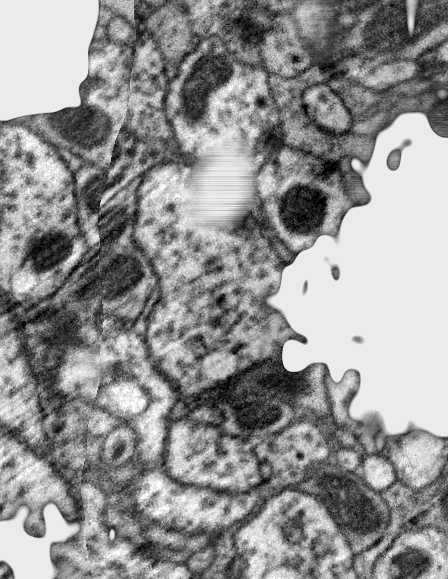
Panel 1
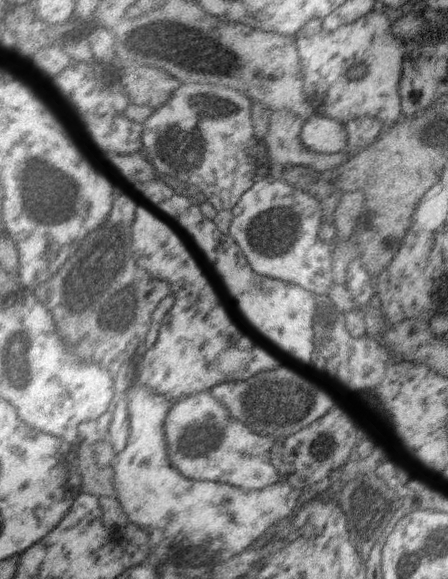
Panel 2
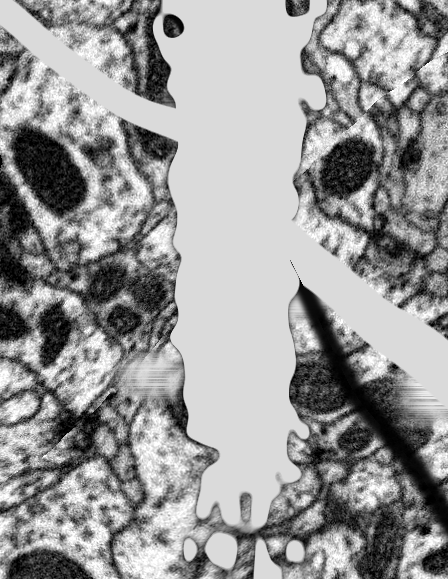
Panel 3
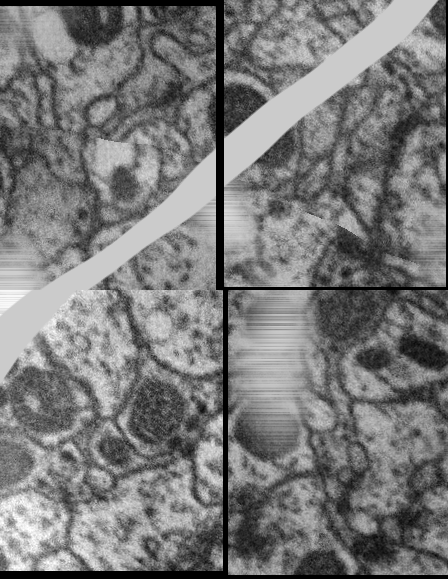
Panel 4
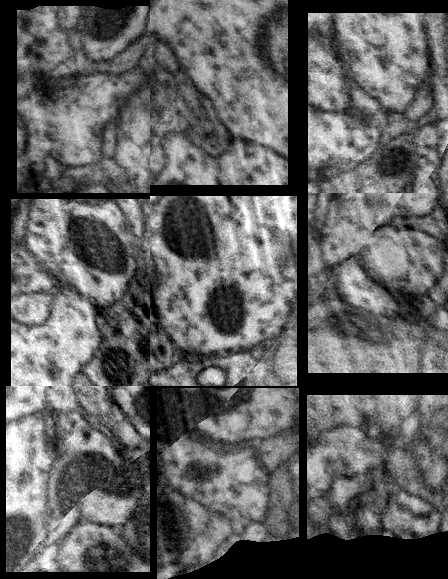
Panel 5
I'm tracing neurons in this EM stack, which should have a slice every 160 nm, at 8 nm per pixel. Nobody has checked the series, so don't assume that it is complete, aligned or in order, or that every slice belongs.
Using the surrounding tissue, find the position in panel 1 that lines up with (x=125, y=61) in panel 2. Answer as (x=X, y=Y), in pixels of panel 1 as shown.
(x=150, y=18)

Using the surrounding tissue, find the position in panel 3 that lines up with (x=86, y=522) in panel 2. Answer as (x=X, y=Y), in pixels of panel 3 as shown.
(x=103, y=477)

